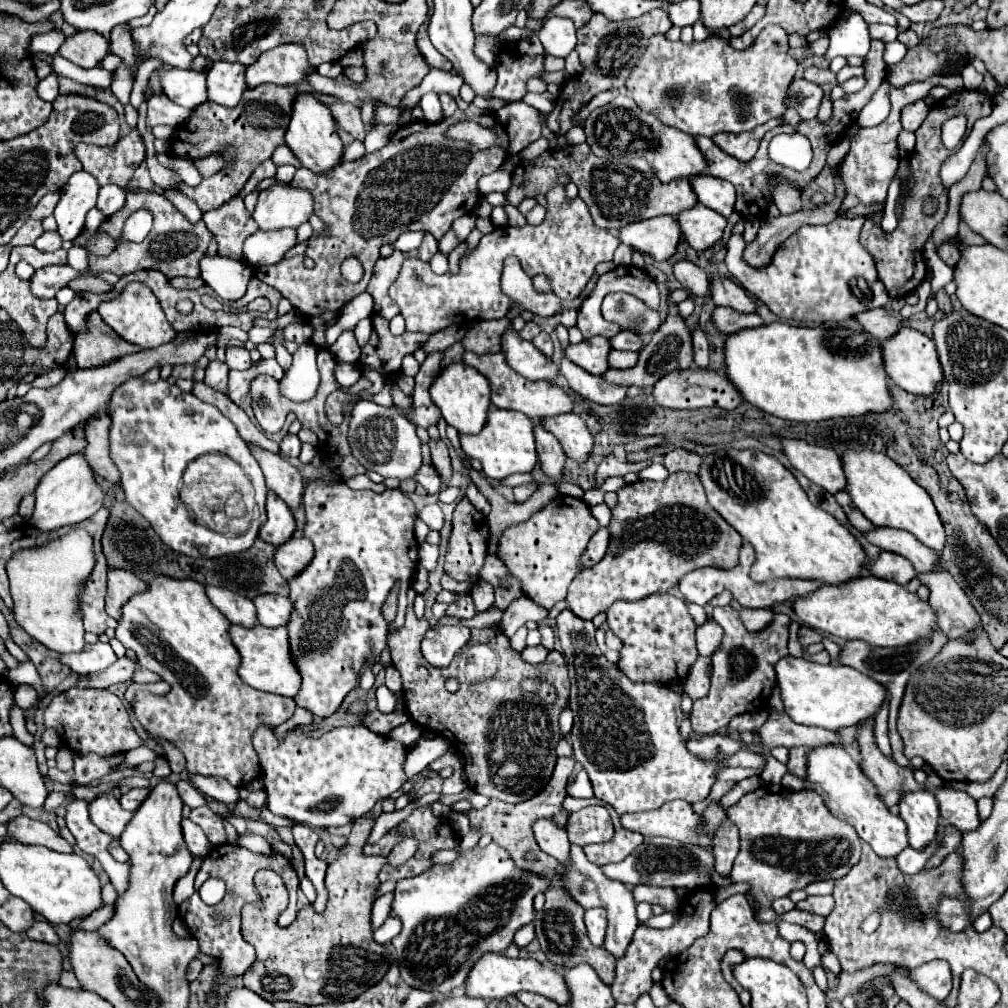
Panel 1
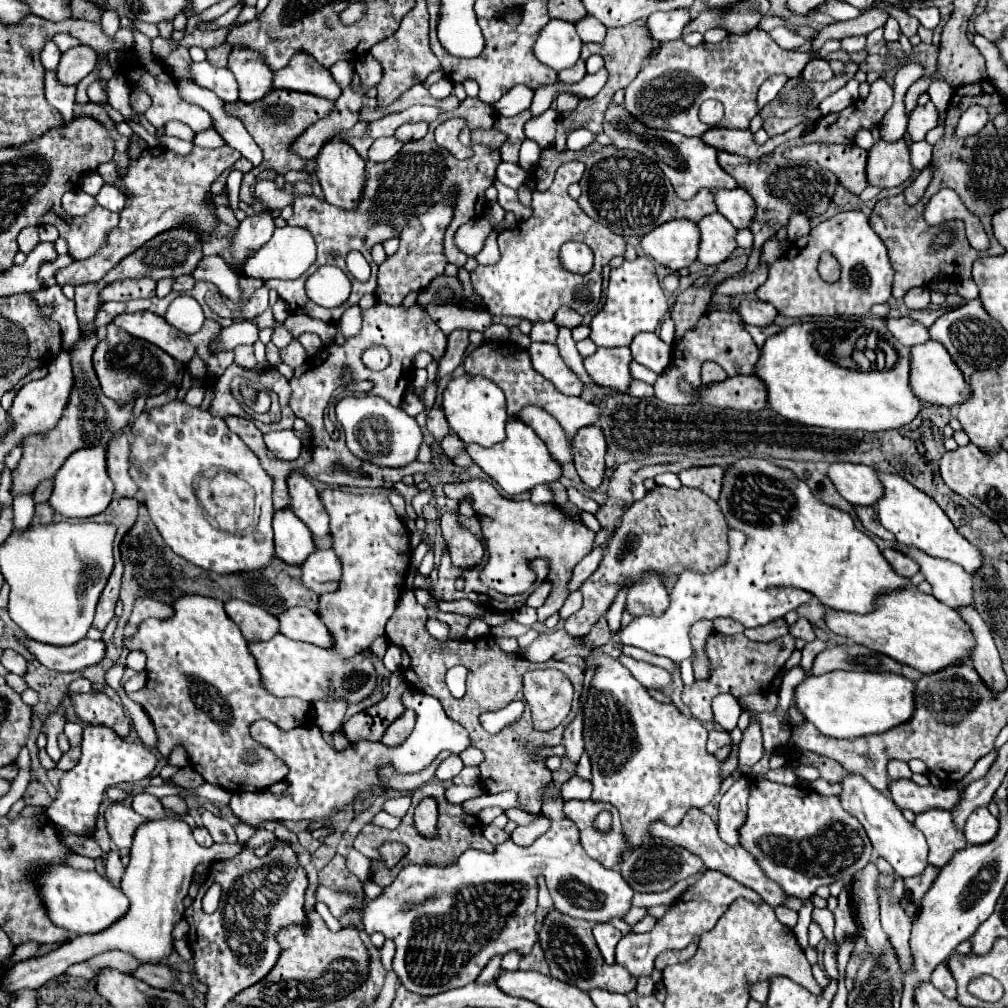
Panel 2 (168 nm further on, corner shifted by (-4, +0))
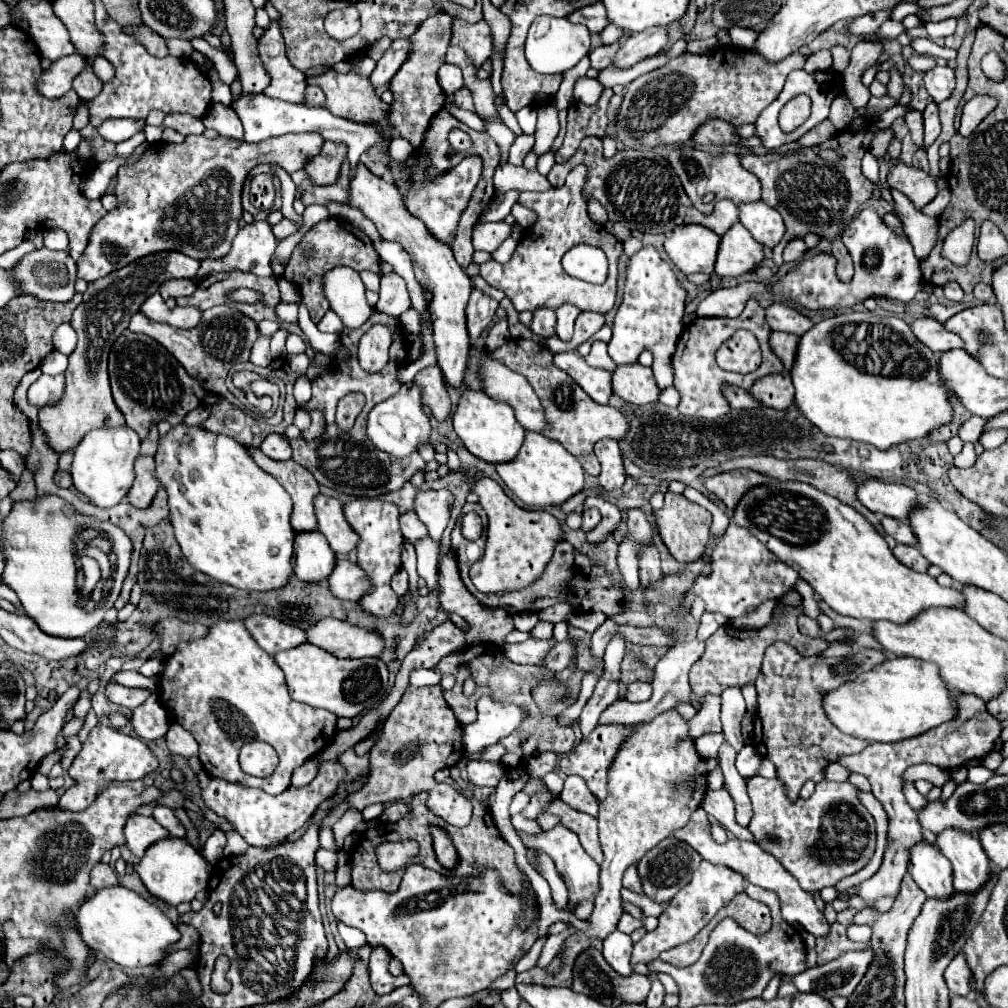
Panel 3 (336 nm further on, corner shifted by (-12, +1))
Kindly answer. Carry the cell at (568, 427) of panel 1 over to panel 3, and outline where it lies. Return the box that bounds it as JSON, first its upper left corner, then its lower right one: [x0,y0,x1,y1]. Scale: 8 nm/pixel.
[594,441,626,491]

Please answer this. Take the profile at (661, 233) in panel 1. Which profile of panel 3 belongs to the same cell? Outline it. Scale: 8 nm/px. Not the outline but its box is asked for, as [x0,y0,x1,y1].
[664,225,720,273]

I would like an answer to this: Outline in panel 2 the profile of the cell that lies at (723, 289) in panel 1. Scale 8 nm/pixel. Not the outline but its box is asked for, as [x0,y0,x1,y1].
[738,300,778,328]

